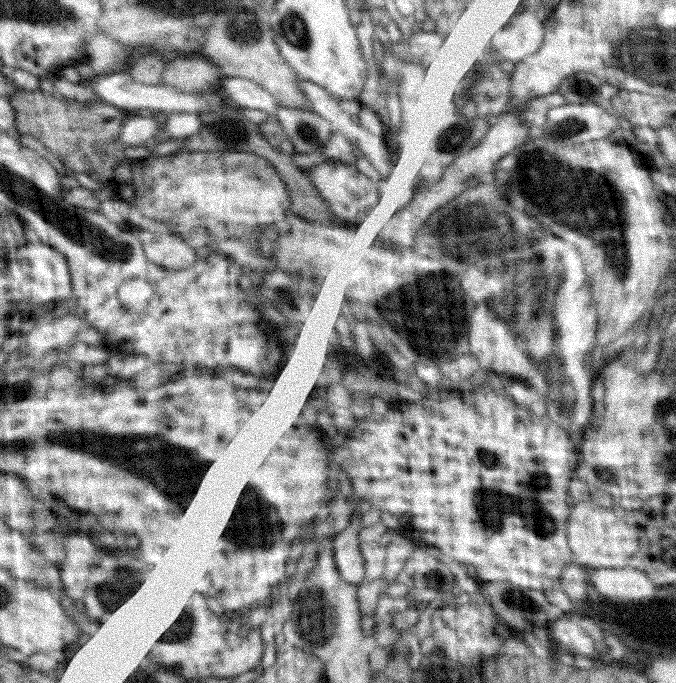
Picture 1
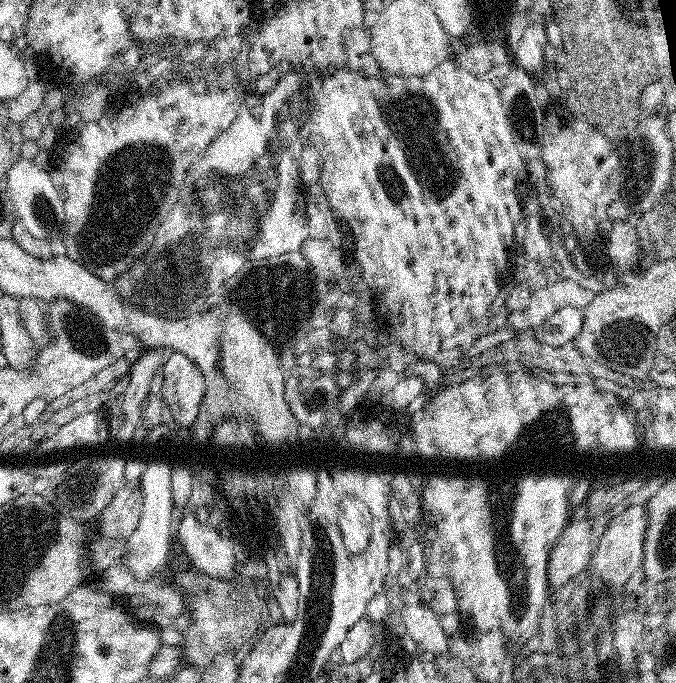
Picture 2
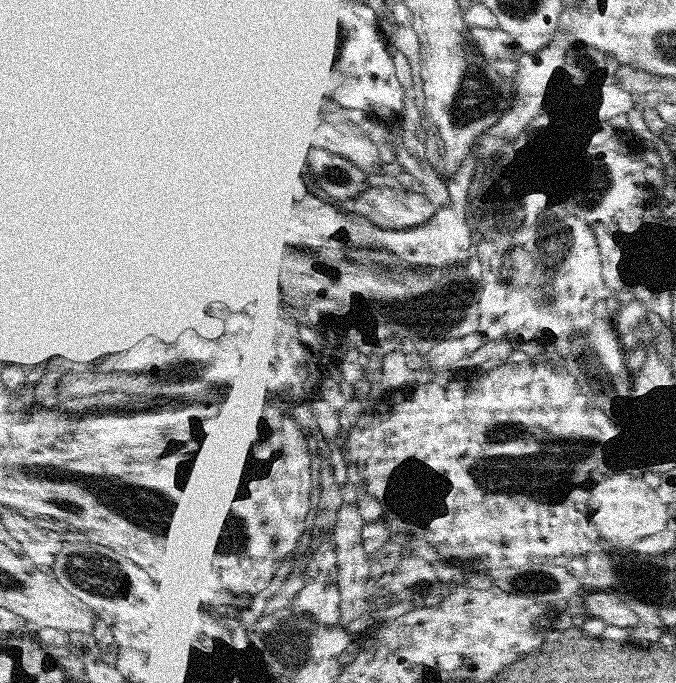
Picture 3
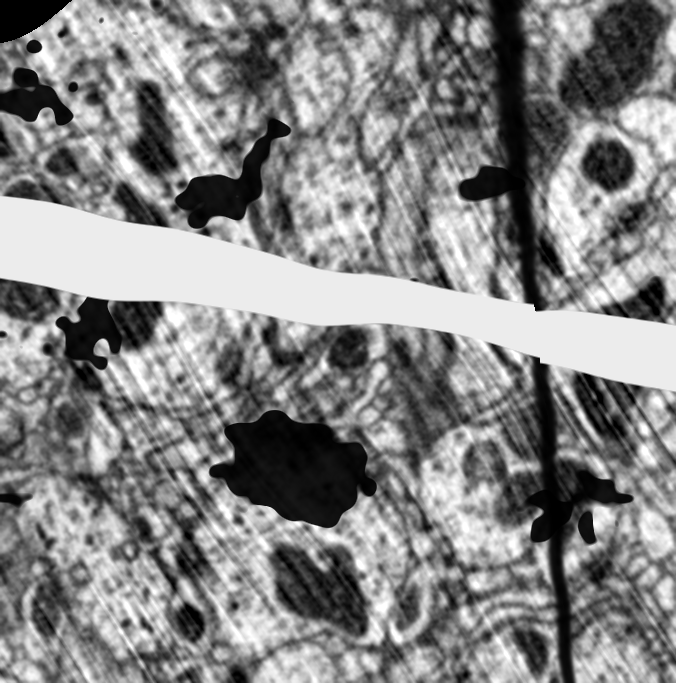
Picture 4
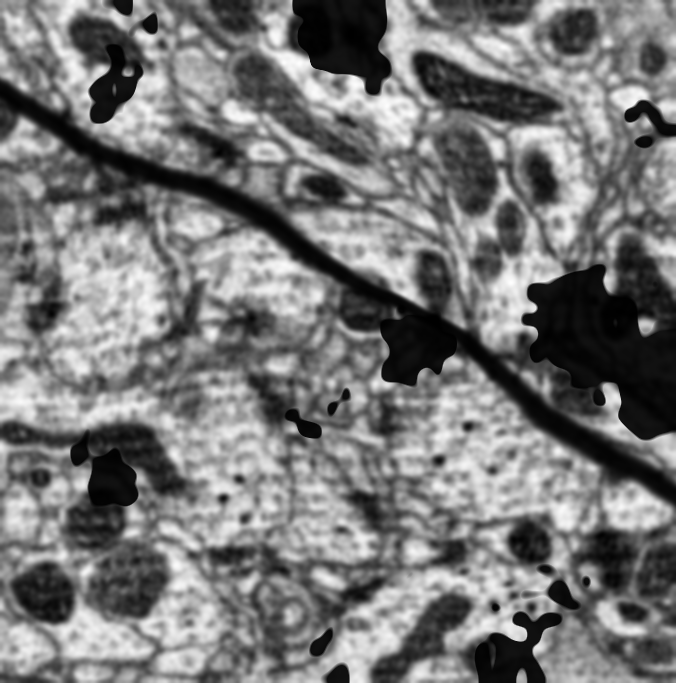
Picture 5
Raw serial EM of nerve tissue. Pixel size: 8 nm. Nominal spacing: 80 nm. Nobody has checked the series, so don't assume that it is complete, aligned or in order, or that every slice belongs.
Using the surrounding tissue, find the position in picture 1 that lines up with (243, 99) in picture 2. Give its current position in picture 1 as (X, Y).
(608, 345)

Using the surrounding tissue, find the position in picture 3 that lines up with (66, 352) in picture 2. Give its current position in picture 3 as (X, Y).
(457, 89)

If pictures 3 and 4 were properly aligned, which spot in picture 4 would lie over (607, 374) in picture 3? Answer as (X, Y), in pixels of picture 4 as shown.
(416, 608)

